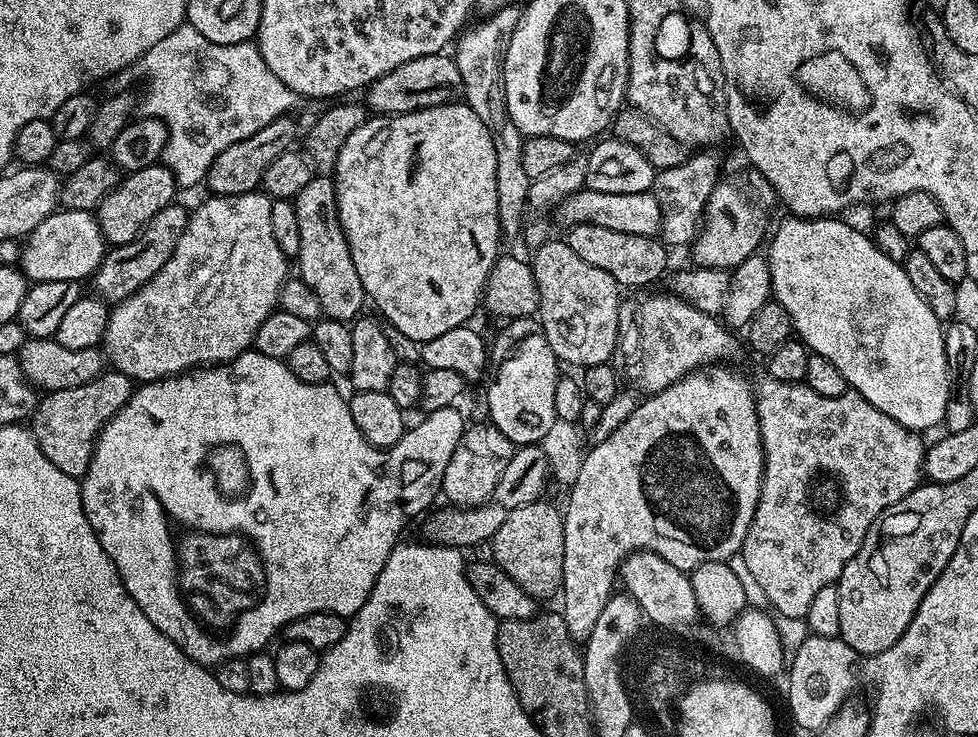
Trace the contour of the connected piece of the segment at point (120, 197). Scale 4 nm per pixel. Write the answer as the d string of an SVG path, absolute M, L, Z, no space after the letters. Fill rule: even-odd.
M163 162L146 166L146 170L127 173L94 212L96 219L100 221L105 241L112 246L134 242L144 233L149 222L177 199L176 192L178 193L176 178Z

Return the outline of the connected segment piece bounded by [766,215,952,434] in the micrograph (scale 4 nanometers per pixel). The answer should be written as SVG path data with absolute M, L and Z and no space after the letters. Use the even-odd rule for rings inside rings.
M789 215L787 219L777 226L776 237L772 240L772 249L766 252L766 259L772 275L772 300L780 304L782 310L786 310L786 314L790 314L793 333L798 337L800 343L808 347L809 353L834 362L834 366L842 373L842 378L846 378L849 389L854 390L862 398L866 398L866 402L870 402L870 406L882 410L882 414L894 418L894 422L898 422L903 428L924 434L927 433L927 428L932 428L935 424L943 425L946 402L950 398L952 389L946 366L945 325L934 314L934 310L930 310L930 306L926 306L926 302L922 302L922 294L918 294L918 290L914 290L910 278L906 278L903 263L886 258L886 254L882 254L882 250L876 248L875 239L869 233L867 236L866 233L859 232L854 225L847 224L844 218L805 218Z

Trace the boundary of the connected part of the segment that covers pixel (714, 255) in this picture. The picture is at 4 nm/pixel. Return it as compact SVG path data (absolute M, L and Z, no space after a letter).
M721 182L710 194L710 202L704 211L704 223L695 240L690 245L690 251L697 265L701 268L737 268L746 258L757 255L760 243L764 240L764 231L768 228L768 208L758 201L752 200L752 196L744 188L736 184Z

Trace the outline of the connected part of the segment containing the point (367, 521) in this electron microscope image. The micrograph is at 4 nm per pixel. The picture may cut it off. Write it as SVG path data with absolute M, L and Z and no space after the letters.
M249 350L238 358L227 360L224 364L201 366L178 376L167 376L164 380L149 380L141 383L133 391L132 397L128 400L126 406L110 420L108 425L100 432L100 437L96 439L96 449L92 455L91 464L86 470L84 477L80 480L82 506L86 510L86 518L94 530L98 542L102 542L102 550L106 550L106 554L114 562L114 566L118 570L118 574L122 578L130 598L134 598L134 602L138 602L142 614L146 614L146 618L150 618L150 622L154 622L154 626L158 626L158 630L162 630L162 634L166 634L166 638L170 638L170 642L177 644L194 662L205 666L219 666L228 660L239 660L250 657L256 652L265 651L269 647L268 643L275 636L279 637L282 629L287 624L294 622L298 618L306 618L306 614L329 612L345 618L355 616L356 612L362 610L362 606L370 598L370 594L374 590L374 582L378 578L378 574L382 574L382 566L386 566L390 554L396 549L396 545L401 543L403 536L400 535L403 534L404 527L415 516L421 515L420 517L423 517L433 507L431 504L435 502L436 496L438 500L441 495L440 483L446 474L446 469L444 468L444 444L436 444L436 440L432 440L432 444L428 444L428 440L420 440L420 436L424 436L424 428L420 424L420 432L405 431L403 438L392 448L375 448L358 430L358 426L350 414L350 406L346 396L343 396L334 385L335 383L332 382L327 384L302 382L302 378L298 378L288 369L285 361L255 350Z

